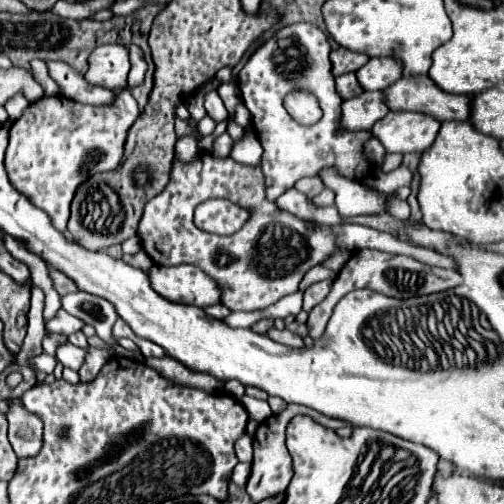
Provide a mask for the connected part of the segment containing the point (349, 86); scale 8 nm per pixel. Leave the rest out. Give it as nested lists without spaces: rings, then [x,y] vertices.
[[[346,73],[342,77],[336,77],[336,91],[342,99],[350,99],[354,95],[362,95],[362,87],[360,83],[356,81],[356,75],[354,73]]]

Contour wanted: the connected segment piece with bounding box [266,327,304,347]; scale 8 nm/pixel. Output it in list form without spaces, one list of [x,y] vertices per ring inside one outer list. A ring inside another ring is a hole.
[[[272,327],[272,329],[268,329],[268,333],[266,333],[270,339],[274,339],[274,341],[278,341],[278,343],[284,343],[284,345],[288,345],[288,347],[302,347],[304,345],[304,341],[302,341],[302,337],[298,337],[296,333],[292,333],[292,331],[288,331],[288,329],[276,329],[276,327]]]

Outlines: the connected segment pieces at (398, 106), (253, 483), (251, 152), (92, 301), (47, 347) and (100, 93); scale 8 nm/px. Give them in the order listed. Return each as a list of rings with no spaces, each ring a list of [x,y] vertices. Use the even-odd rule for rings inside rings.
[[[402,77],[382,93],[390,111],[418,111],[438,121],[468,121],[470,97],[444,93],[430,77]]]
[[[290,403],[282,413],[272,415],[266,421],[262,421],[260,427],[256,429],[256,435],[254,435],[253,461],[248,485],[246,485],[246,491],[248,491],[248,495],[254,501],[262,501],[262,499],[268,499],[272,495],[278,495],[286,491],[286,487],[288,487],[288,483],[292,479],[292,459],[290,459],[288,449],[286,449],[284,431],[286,431],[286,425],[290,423],[290,419],[294,415],[298,415],[298,413],[304,413],[304,415],[314,417],[314,421],[318,421],[320,425],[324,425],[328,429],[338,429],[338,427],[344,427],[346,425],[346,421],[342,421],[342,419],[330,419],[330,417],[326,417],[326,415],[310,409],[310,407],[302,407],[302,405],[296,405],[296,403]]]
[[[248,125],[244,129],[244,135],[238,141],[234,141],[230,157],[234,161],[238,161],[238,163],[242,161],[242,163],[248,163],[248,165],[258,165],[260,163],[260,155],[262,155],[260,141],[258,141],[252,125]]]
[[[78,291],[62,297],[62,309],[66,309],[70,315],[84,319],[88,325],[94,325],[98,337],[110,343],[112,327],[118,321],[118,313],[112,303],[108,303],[106,299],[98,299],[96,295]]]
[[[52,335],[52,337],[46,337],[46,339],[44,339],[44,353],[54,355],[56,349],[58,349],[58,345],[62,345],[64,341],[66,341],[64,335]]]
[[[50,61],[48,69],[50,69],[52,79],[60,85],[62,95],[72,101],[78,101],[84,105],[94,105],[94,107],[104,107],[104,105],[114,103],[114,99],[116,99],[114,91],[86,83],[86,79],[82,75],[78,75],[74,69],[66,67],[66,63]]]

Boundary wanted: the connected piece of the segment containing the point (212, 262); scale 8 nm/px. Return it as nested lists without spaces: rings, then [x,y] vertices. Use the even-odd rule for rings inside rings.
[[[198,153],[190,163],[174,159],[170,183],[164,187],[164,191],[160,195],[156,195],[154,199],[150,199],[146,203],[142,219],[138,223],[138,237],[142,239],[142,247],[148,253],[148,257],[154,261],[154,265],[166,267],[183,263],[196,265],[204,273],[208,273],[214,281],[218,281],[218,287],[222,289],[222,303],[226,307],[230,307],[232,311],[254,311],[254,309],[264,309],[264,307],[276,303],[278,299],[282,299],[284,295],[298,291],[298,285],[300,285],[302,277],[306,275],[306,271],[312,269],[314,265],[324,263],[336,251],[336,233],[332,231],[330,225],[310,223],[310,221],[304,221],[288,211],[280,209],[276,203],[266,201],[262,191],[254,193],[254,185],[250,185],[246,191],[242,187],[242,193],[240,193],[240,187],[232,187],[234,195],[230,199],[234,199],[242,207],[250,207],[250,211],[252,211],[252,217],[240,231],[236,231],[234,235],[216,235],[216,233],[206,233],[206,231],[198,229],[192,221],[194,207],[198,205],[198,201],[206,201],[216,195],[222,197],[220,195],[222,191],[218,191],[218,179],[220,179],[220,175],[218,175],[218,157],[216,155]]]

